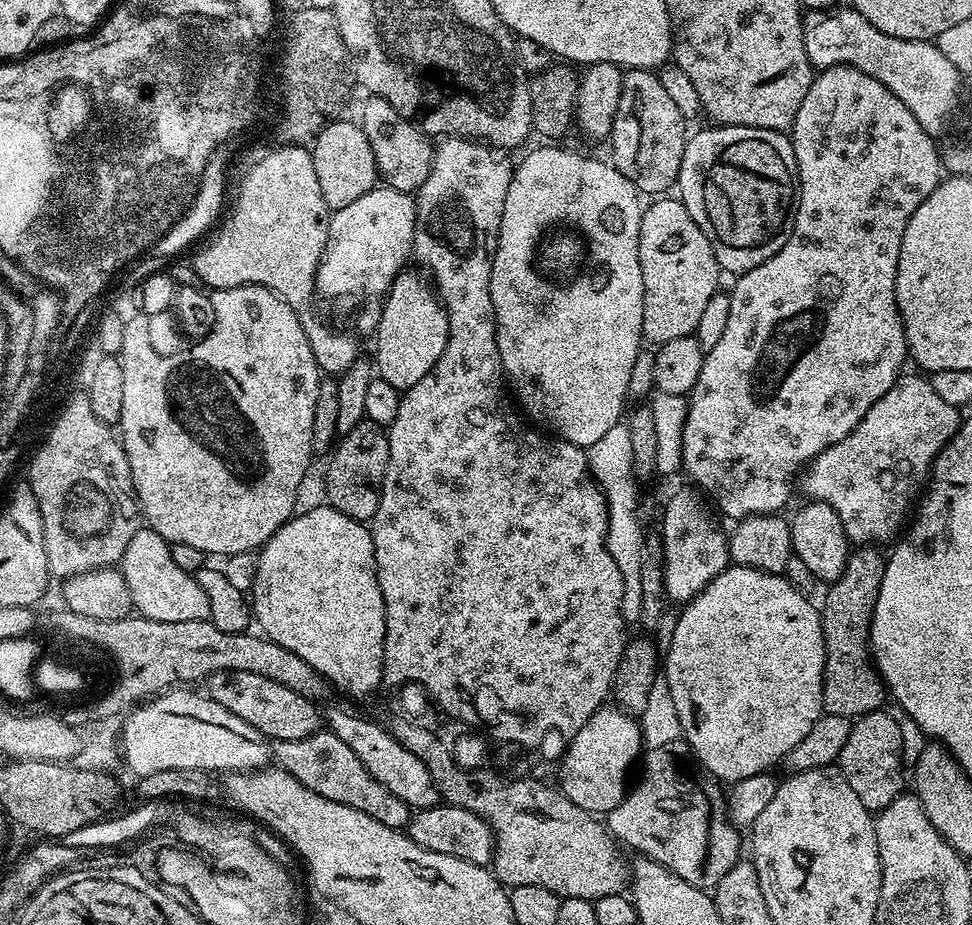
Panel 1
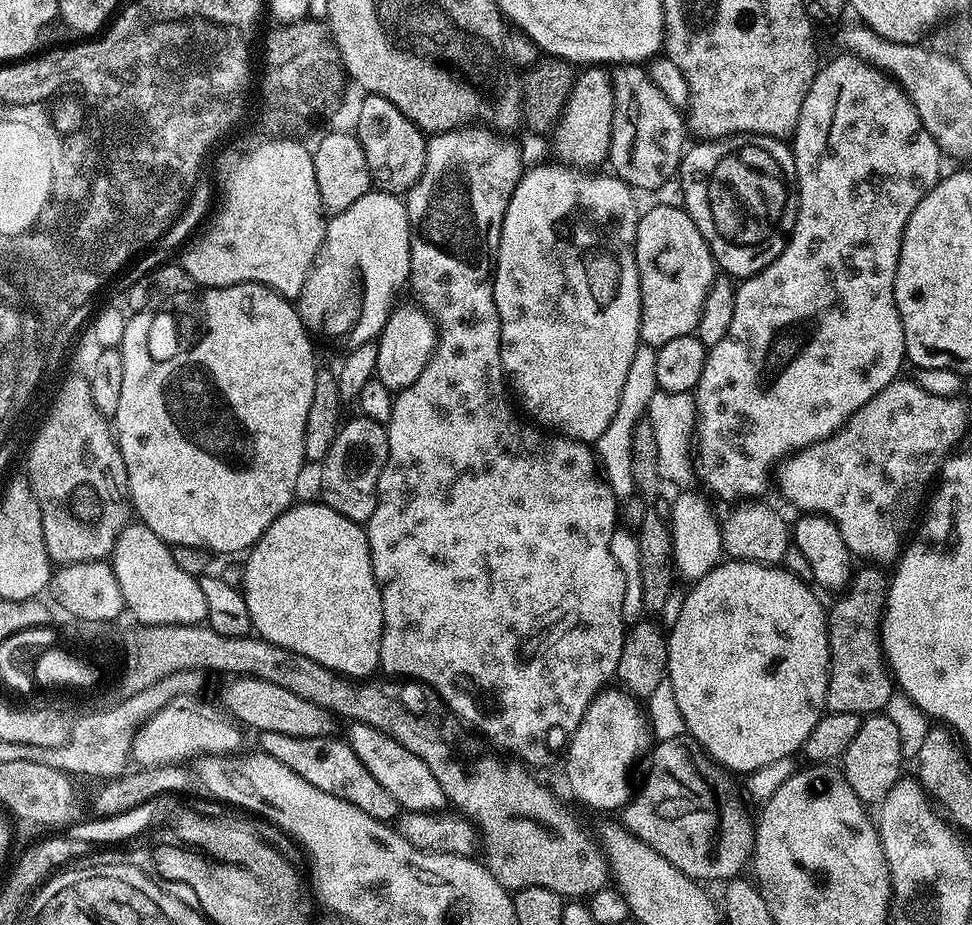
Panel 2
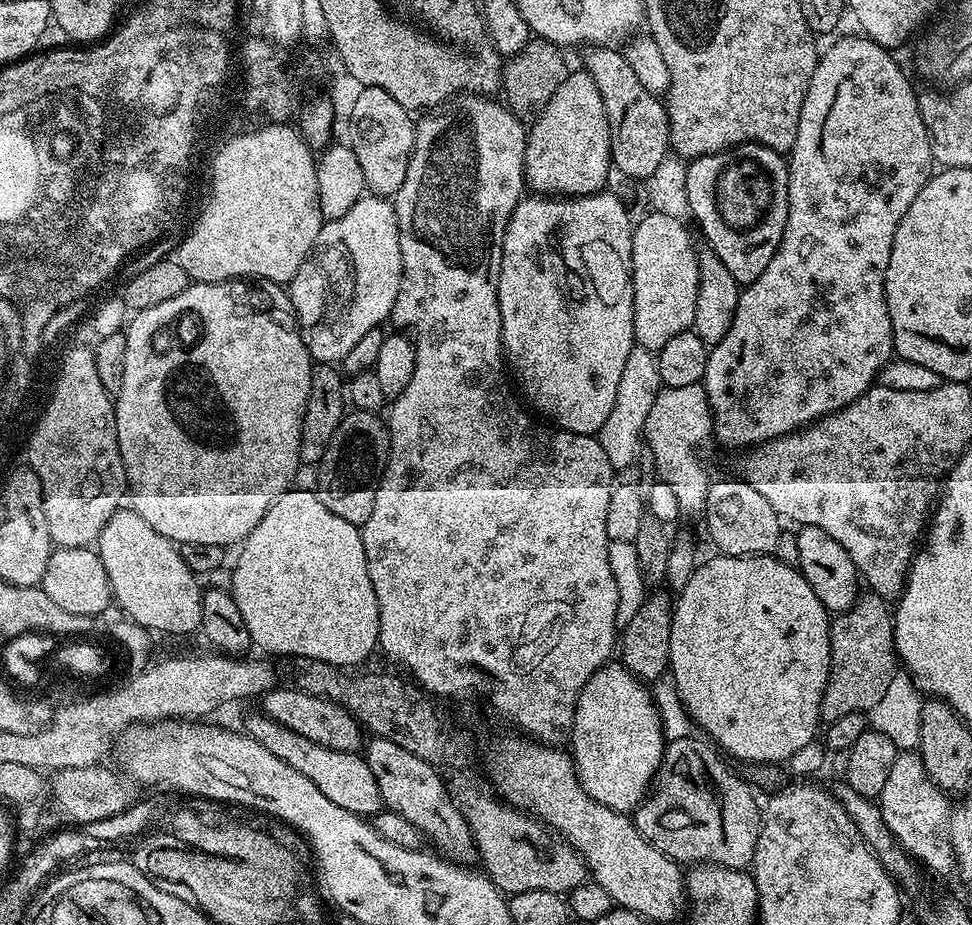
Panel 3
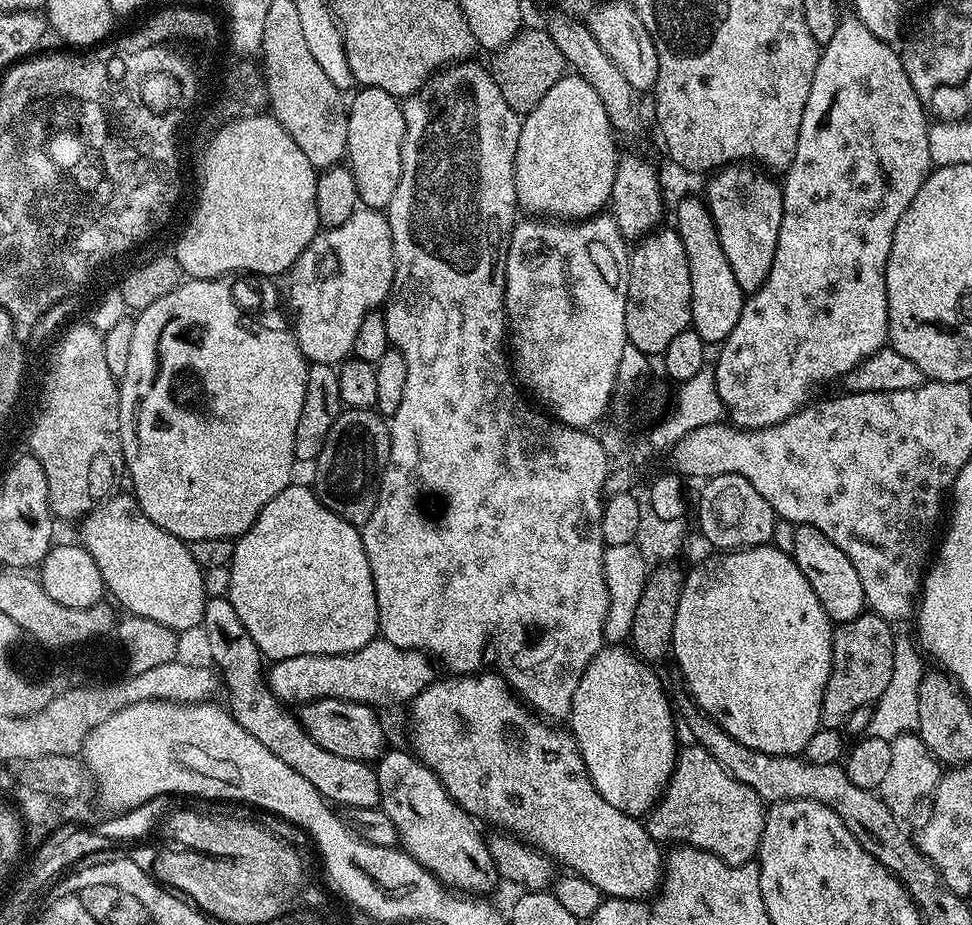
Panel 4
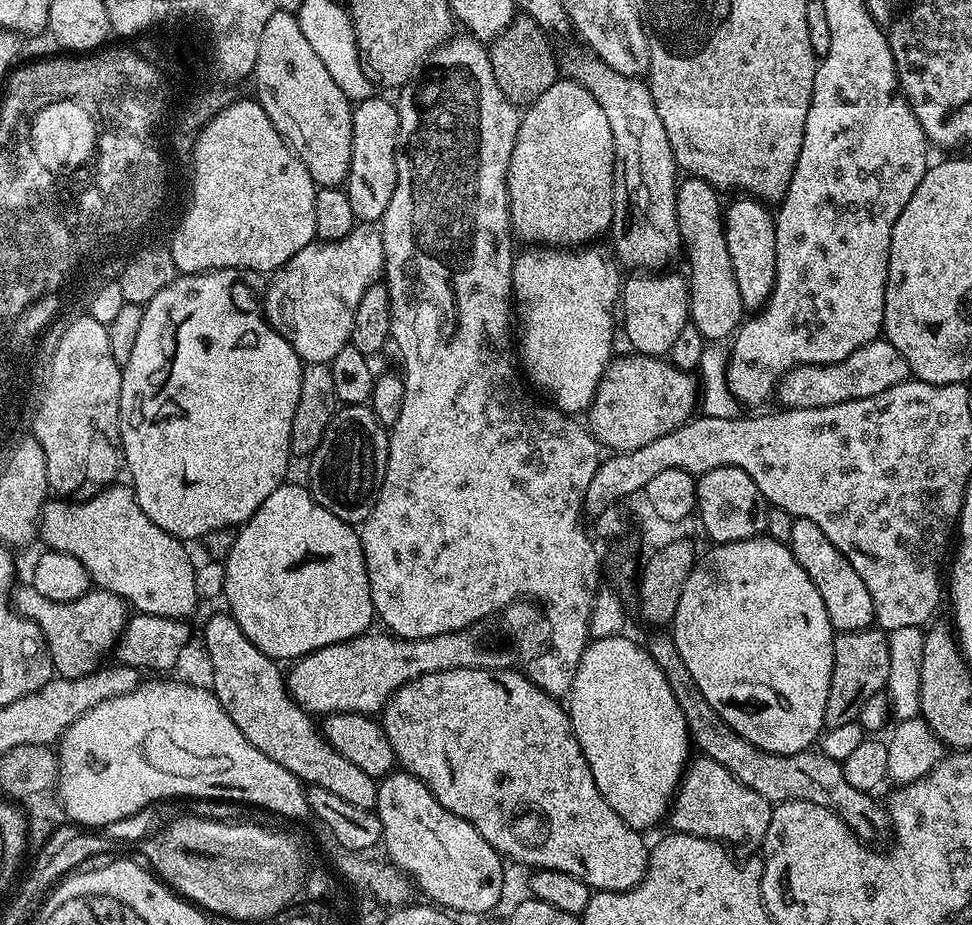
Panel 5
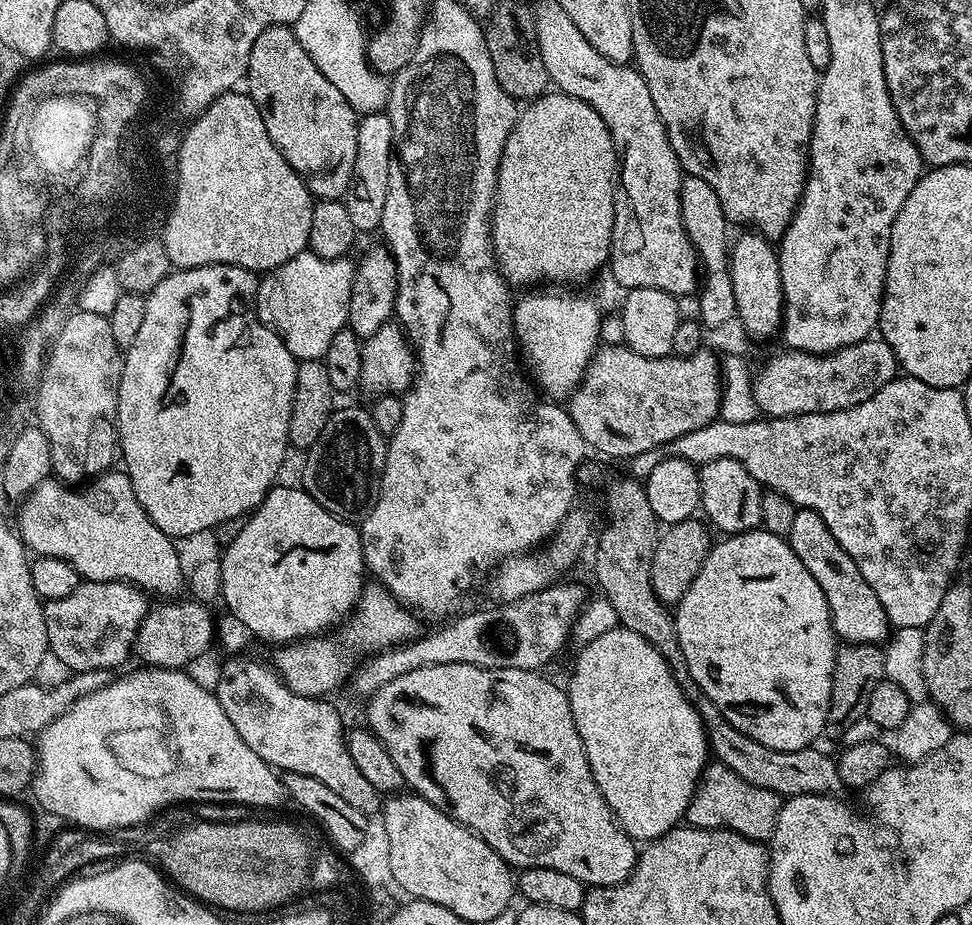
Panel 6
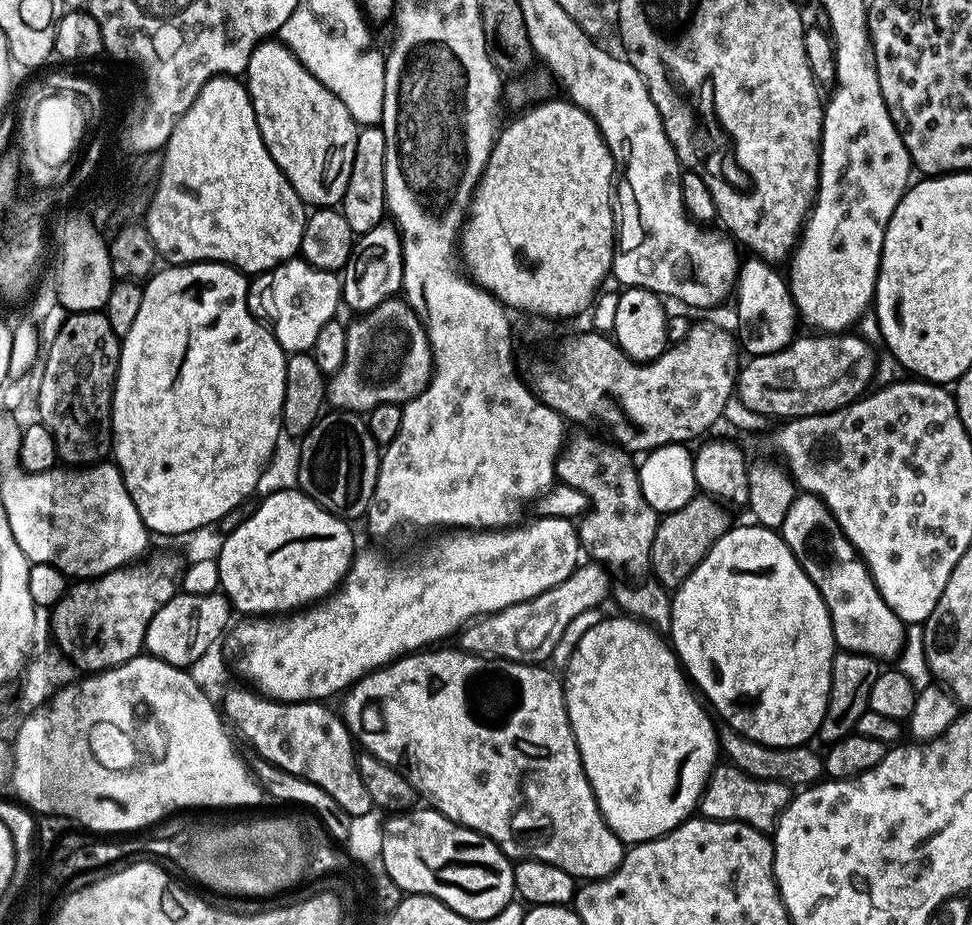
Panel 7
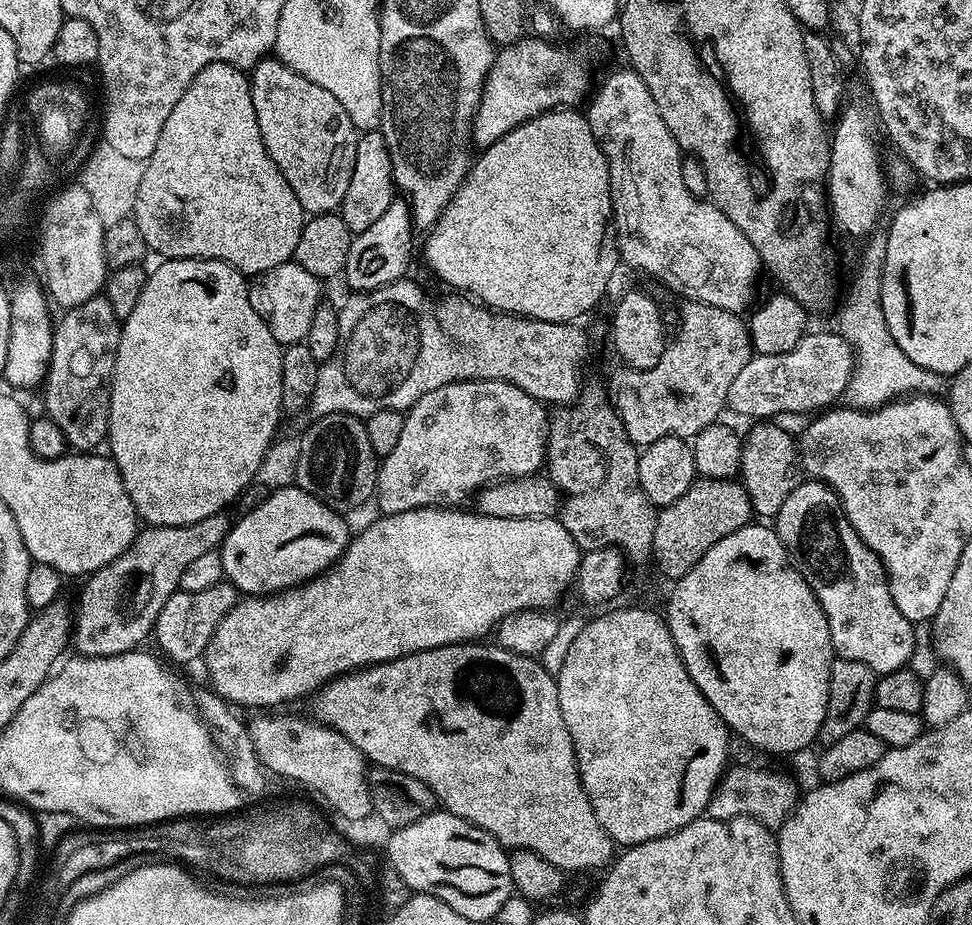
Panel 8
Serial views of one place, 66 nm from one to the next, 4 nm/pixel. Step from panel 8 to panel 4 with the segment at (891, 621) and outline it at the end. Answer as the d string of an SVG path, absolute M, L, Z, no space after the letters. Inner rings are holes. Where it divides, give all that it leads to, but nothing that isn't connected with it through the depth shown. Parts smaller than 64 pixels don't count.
M805 524L799 525L794 534L794 550L790 555L795 560L798 570L806 574L829 620L836 624L845 624L866 611L862 578L858 578L858 570L854 570L854 562L850 562L850 558L846 558L846 554L842 554L842 550L838 550L838 546L834 546L834 542L830 542L830 538L822 534L822 530Z

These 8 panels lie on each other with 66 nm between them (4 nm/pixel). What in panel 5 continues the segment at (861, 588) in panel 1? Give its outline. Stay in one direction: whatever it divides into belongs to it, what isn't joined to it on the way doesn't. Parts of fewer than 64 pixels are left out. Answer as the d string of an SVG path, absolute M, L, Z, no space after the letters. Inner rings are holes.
M879 627L863 628L857 632L841 632L833 639L834 662L830 674L830 694L826 698L825 729L855 724L862 706L874 694L885 691L890 678L888 633Z

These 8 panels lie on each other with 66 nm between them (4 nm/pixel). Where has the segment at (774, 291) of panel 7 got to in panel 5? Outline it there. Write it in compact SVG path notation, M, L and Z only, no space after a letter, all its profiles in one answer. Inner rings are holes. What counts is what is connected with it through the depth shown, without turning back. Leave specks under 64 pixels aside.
M747 194L736 199L740 200L736 200L732 205L724 208L726 247L730 250L730 262L734 262L734 278L738 278L738 290L742 293L745 309L759 310L770 298L776 277L776 221L765 201Z

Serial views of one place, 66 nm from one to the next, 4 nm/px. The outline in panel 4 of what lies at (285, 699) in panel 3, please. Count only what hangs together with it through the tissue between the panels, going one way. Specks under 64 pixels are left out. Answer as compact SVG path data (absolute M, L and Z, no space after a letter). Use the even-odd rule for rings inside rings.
M322 698L310 700L299 705L298 719L306 734L322 746L322 750L330 750L330 754L338 754L338 758L354 758L365 762L375 762L384 755L384 728L376 717L377 709L370 704L359 704L353 700L338 698Z

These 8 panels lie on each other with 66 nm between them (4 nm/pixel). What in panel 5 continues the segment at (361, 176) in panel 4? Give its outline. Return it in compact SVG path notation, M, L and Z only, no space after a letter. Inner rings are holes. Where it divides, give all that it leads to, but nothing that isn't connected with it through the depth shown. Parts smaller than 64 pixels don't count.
M374 94L369 100L361 100L352 109L352 145L350 146L350 170L346 191L350 207L357 221L379 222L390 206L390 197L396 185L396 135L398 134L398 110L391 99L383 100Z

